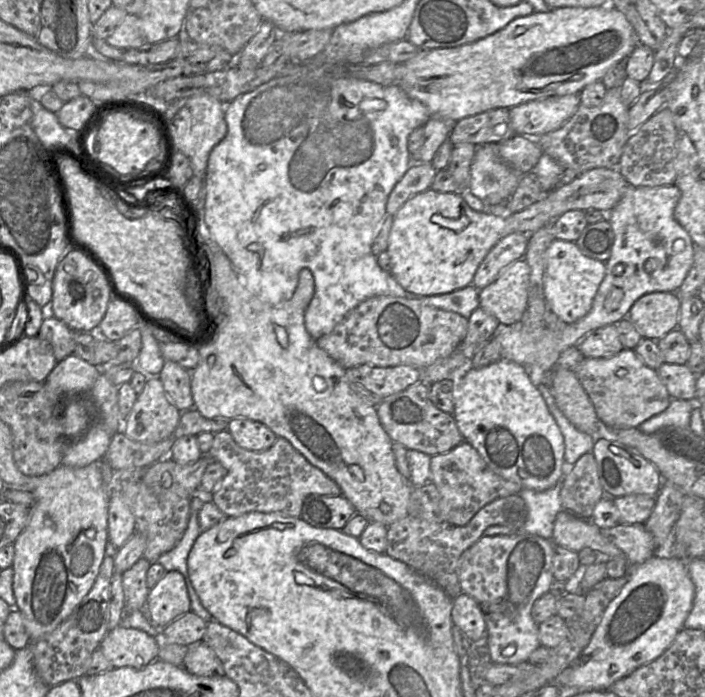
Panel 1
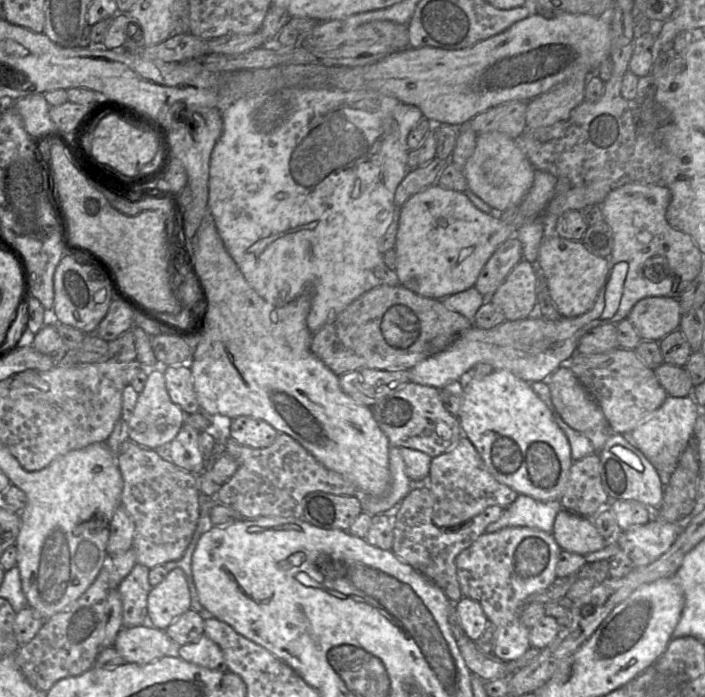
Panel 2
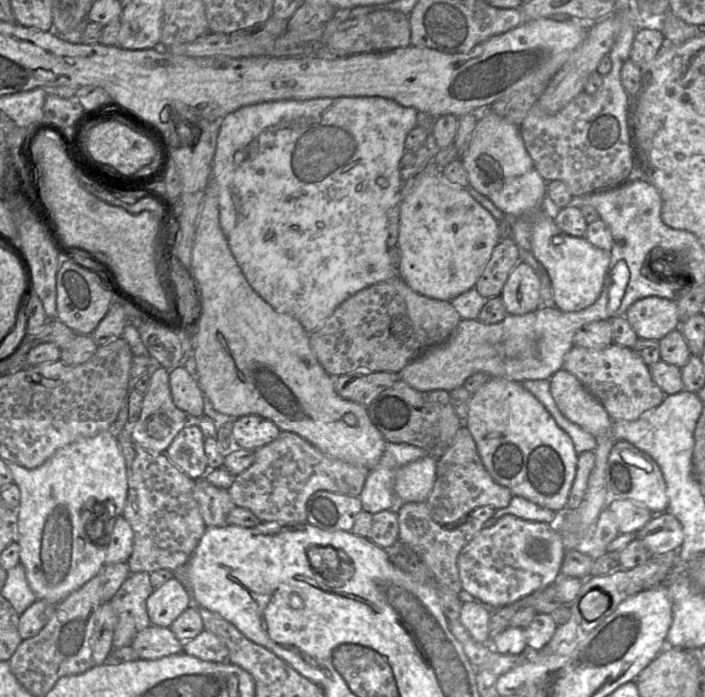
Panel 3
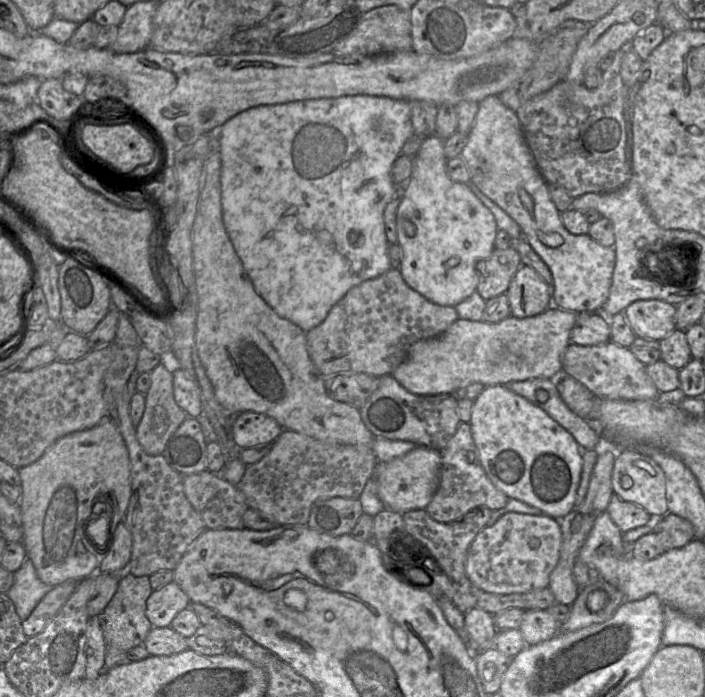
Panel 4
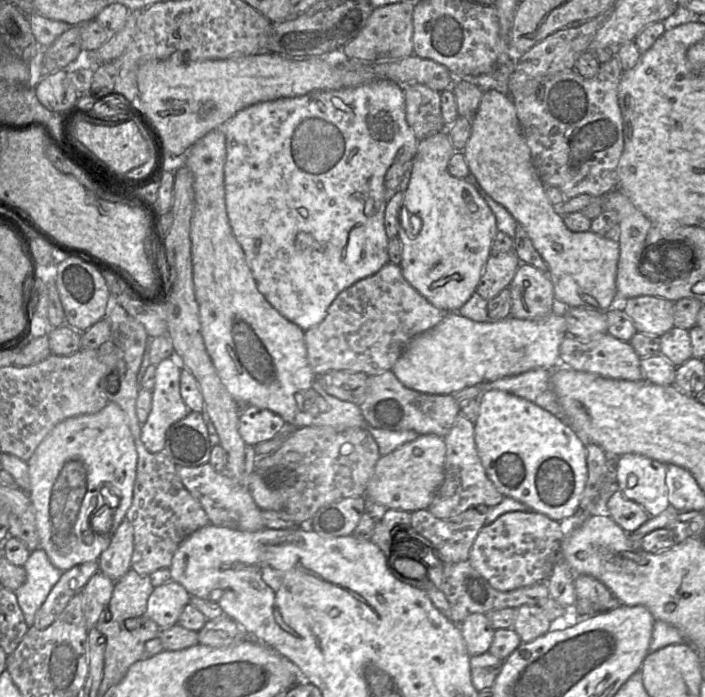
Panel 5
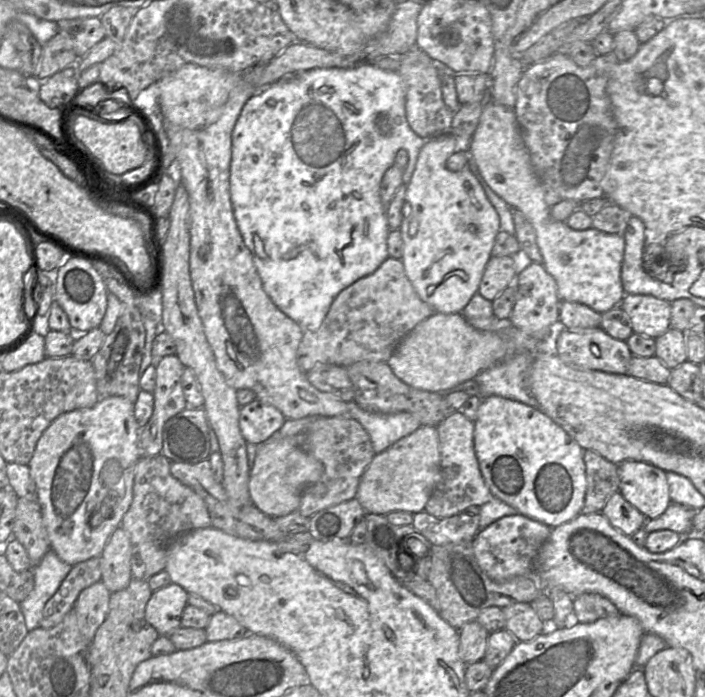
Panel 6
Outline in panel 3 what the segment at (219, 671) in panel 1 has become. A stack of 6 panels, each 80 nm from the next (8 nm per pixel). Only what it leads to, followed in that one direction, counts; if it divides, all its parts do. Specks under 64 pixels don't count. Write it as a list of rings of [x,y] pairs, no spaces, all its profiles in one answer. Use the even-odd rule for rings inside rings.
[[[203,630],[194,639],[183,642],[182,652],[207,662],[229,663],[229,650],[215,634]]]

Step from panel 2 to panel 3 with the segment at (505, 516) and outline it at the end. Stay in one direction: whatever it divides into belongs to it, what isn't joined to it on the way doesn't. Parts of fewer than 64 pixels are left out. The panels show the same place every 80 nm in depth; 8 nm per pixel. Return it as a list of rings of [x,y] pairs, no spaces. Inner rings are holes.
[[[513,496],[506,508],[497,509],[493,516],[485,522],[484,528],[495,525],[499,519],[506,515],[513,515],[527,521],[556,525],[560,517],[559,513],[555,511],[541,507],[523,497]]]

